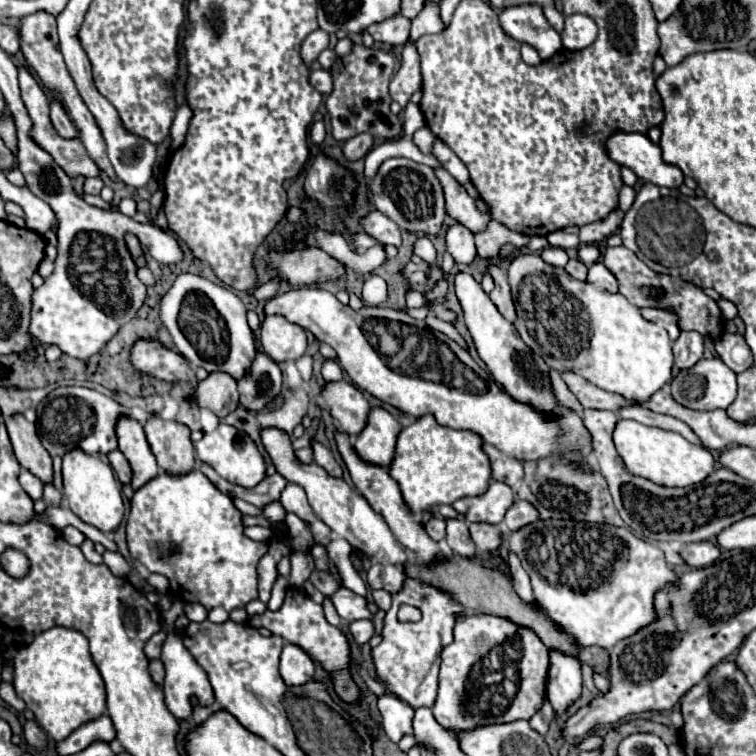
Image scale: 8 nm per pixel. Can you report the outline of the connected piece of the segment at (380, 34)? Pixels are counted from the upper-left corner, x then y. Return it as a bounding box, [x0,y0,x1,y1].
[367,14,411,44]

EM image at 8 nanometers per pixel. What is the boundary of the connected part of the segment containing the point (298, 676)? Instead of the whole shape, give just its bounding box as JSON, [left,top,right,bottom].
[279,644,315,686]

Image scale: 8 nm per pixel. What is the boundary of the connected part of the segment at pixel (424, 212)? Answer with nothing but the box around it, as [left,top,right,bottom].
[369,158,447,234]

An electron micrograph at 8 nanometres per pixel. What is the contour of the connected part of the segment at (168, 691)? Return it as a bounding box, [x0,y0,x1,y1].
[161,632,213,720]

